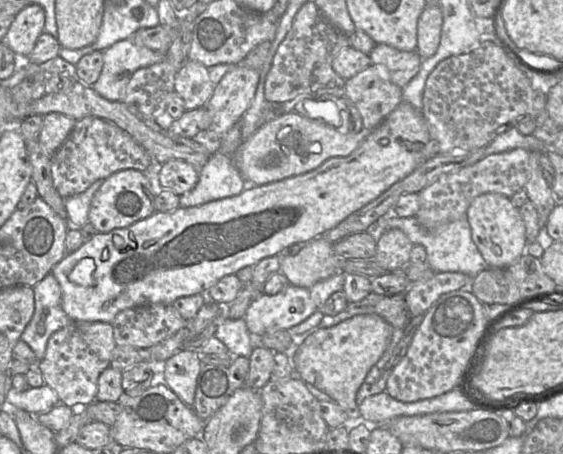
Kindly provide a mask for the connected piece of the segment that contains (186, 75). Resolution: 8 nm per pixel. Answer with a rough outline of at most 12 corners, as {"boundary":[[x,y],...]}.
{"boundary":[[187,61],[174,83],[186,111],[205,106],[209,69]]}

